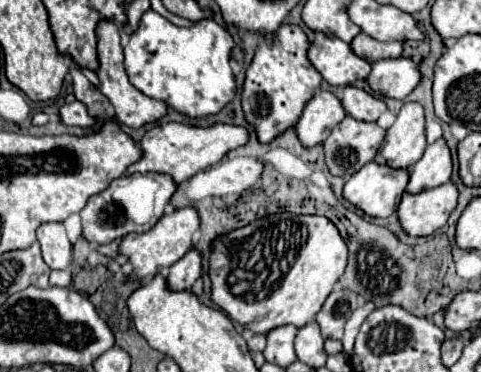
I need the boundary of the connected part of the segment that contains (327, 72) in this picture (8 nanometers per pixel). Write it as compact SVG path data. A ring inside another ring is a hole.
M317 33L311 43L309 61L329 85L353 85L357 79L367 79L371 71L365 59L353 55L349 43L325 33Z

